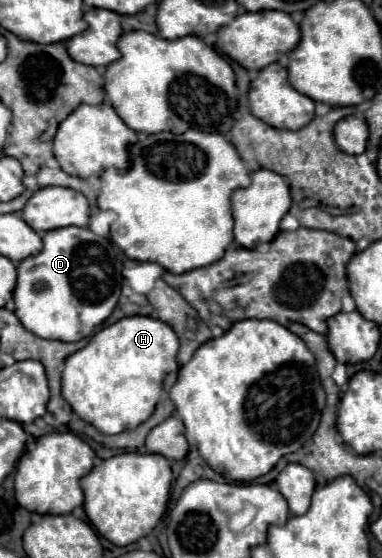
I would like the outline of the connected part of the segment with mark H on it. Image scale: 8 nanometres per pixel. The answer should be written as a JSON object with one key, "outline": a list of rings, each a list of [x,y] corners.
{"outline":[[[144,315],[102,327],[90,343],[66,359],[62,395],[72,411],[104,435],[118,435],[144,423],[164,393],[166,377],[177,372],[178,337],[168,323]]]}

